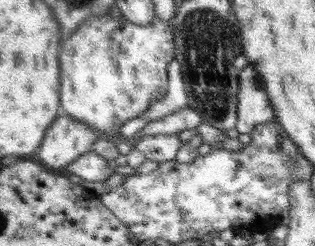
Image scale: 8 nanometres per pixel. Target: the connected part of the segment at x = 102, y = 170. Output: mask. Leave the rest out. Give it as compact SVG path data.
M89 150L75 159L69 167L65 168L70 174L79 176L87 182L104 182L115 174L113 162L105 161L99 154Z

